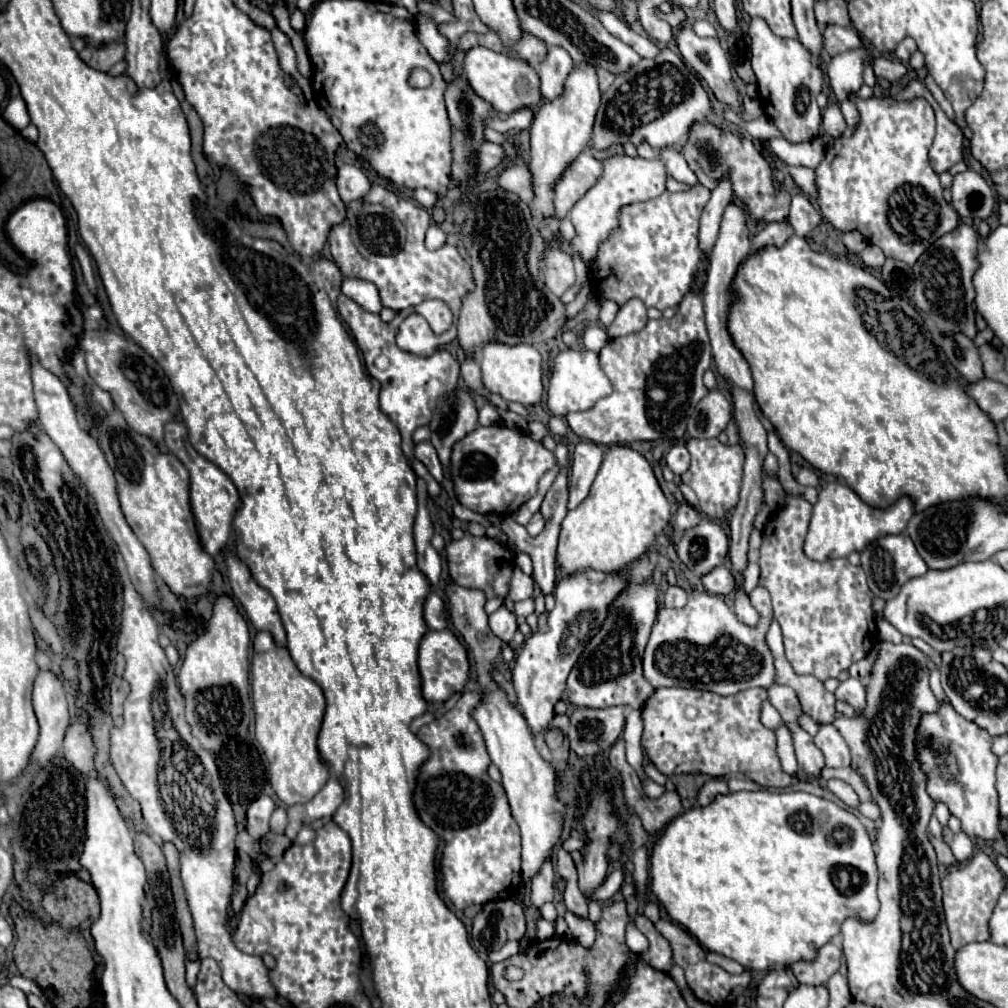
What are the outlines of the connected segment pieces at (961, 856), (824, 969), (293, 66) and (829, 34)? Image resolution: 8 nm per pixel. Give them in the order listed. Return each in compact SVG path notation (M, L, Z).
M943 827L943 841L951 847L957 861L967 861L971 857L971 853L973 853L973 841L963 831L955 833L949 827Z
M827 943L817 951L817 957L813 961L797 961L791 965L791 969L799 983L823 985L839 969L841 957L843 957L843 951L833 943Z
M277 27L271 31L273 33L273 43L275 43L275 51L279 55L279 63L283 67L285 73L293 75L293 77L299 77L297 73L297 59L295 59L295 51L291 47L291 41L287 35L283 35Z
M829 25L823 33L823 43L825 51L831 57L853 49L865 49L865 43L859 37L859 33L853 27L841 27L841 25Z

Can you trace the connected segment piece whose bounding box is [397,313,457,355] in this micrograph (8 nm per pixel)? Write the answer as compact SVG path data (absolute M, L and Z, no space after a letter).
M413 313L411 317L407 317L401 327L399 327L399 333L397 333L397 345L403 349L403 351L409 351L409 353L419 353L419 355L433 355L439 347L451 343L453 339L457 337L457 329L455 325L443 333L443 335L435 335L427 321Z

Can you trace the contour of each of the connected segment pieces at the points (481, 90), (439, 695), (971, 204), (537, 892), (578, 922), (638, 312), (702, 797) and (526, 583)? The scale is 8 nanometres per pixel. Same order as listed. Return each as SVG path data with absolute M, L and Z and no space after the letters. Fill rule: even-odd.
M473 47L465 53L463 73L473 91L485 99L497 113L513 113L521 107L533 107L539 103L539 77L533 67L523 59L513 59L505 53L495 53L487 47Z
M427 631L419 645L419 675L421 675L421 693L425 701L443 703L453 693L461 691L469 677L469 659L465 647L459 639L449 631Z
M967 169L965 173L953 177L951 193L953 193L951 205L963 219L985 221L991 217L995 207L995 193L989 187L989 183L973 169Z
M543 861L539 873L531 881L531 903L541 907L547 901L553 901L553 863Z
M565 911L565 921L567 921L575 941L579 941L585 947L593 945L593 941L595 941L595 927L593 927L593 923L589 919L583 919L583 917L577 917L571 911Z
M631 299L631 301L627 301L627 303L619 309L615 321L613 321L611 327L607 329L607 335L609 335L611 339L615 339L615 337L639 333L639 331L645 327L645 323L647 323L647 309L645 309L643 301Z
M713 777L713 779L709 779L701 789L699 789L699 793L697 793L697 801L699 801L699 805L707 805L707 803L711 803L713 799L715 799L715 795L717 793L727 793L729 791L729 787L727 787L727 781L723 779L723 777Z
M515 567L513 571L513 581L511 581L511 591L509 591L509 599L511 601L525 601L531 597L531 575L525 575L519 567Z

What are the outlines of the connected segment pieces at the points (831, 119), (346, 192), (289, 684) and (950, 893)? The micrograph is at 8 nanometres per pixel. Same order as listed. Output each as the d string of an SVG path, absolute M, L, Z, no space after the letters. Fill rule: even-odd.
M829 103L823 109L823 131L827 135L839 137L845 129L847 129L847 123L845 123L845 117L841 113L841 107L837 103Z
M341 165L337 169L337 189L345 203L361 199L369 191L371 183L365 173L355 165Z
M257 633L250 663L251 697L255 711L255 745L269 761L269 783L285 805L307 803L331 777L331 769L319 757L317 735L325 713L325 697L319 685L301 675L287 649L273 643L269 633Z
M983 851L973 853L973 857L961 869L951 871L941 881L945 921L947 921L947 929L951 935L951 945L955 945L955 949L959 949L971 941L989 939L987 921L989 921L991 911L993 911L1001 891L1005 889L1005 885L1007 885L1005 875L997 869L997 865Z

